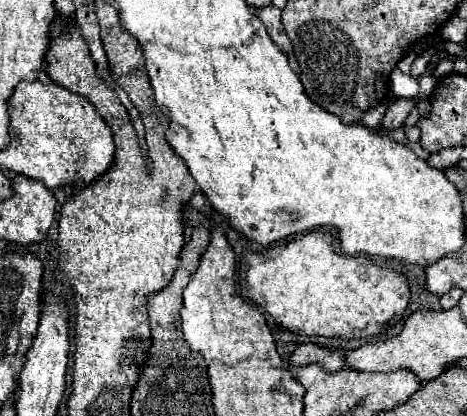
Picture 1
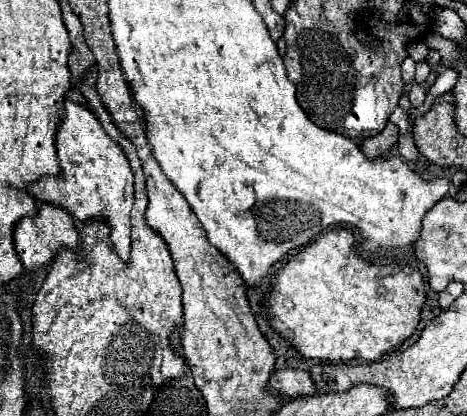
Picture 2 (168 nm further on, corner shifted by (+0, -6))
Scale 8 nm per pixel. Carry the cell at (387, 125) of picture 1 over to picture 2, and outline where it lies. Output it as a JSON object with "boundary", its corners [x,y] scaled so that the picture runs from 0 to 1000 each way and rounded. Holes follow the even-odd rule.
{"boundary":[[[827,298],[814,322],[792,327],[775,341],[775,361],[784,361],[784,375],[805,380],[805,375],[822,370],[827,361],[835,361],[848,341],[852,341],[852,303]]]}

